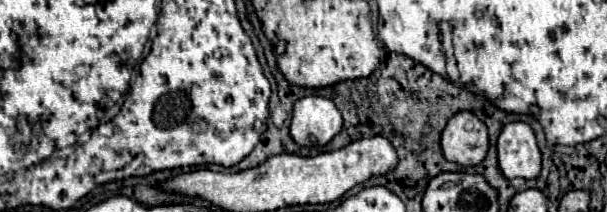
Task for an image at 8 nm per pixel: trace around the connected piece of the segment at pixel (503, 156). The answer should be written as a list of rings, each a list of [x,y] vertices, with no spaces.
[[[507,123],[497,141],[499,167],[507,179],[533,179],[541,171],[541,151],[531,125]]]

